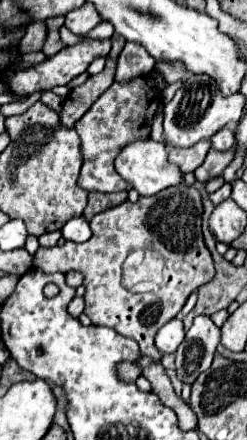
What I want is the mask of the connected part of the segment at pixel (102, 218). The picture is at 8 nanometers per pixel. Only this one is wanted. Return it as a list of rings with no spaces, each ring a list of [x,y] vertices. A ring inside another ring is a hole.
[[[176,185],[160,191],[156,197],[140,197],[136,203],[122,203],[108,211],[96,213],[90,221],[92,237],[86,243],[66,241],[62,247],[38,249],[34,265],[44,273],[56,271],[80,271],[84,275],[84,313],[94,325],[114,329],[122,337],[136,339],[140,353],[160,361],[160,351],[154,345],[158,329],[174,319],[184,307],[190,293],[198,291],[200,285],[214,279],[214,263],[210,251],[202,239],[202,201],[200,193],[188,185]],[[136,249],[156,249],[164,261],[164,279],[148,293],[132,293],[122,287],[122,263],[128,253]]]

